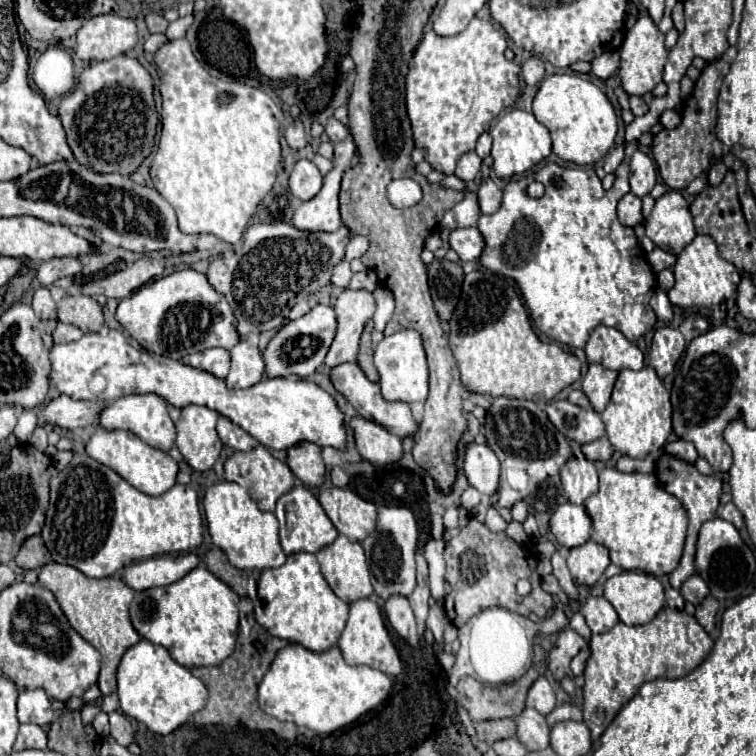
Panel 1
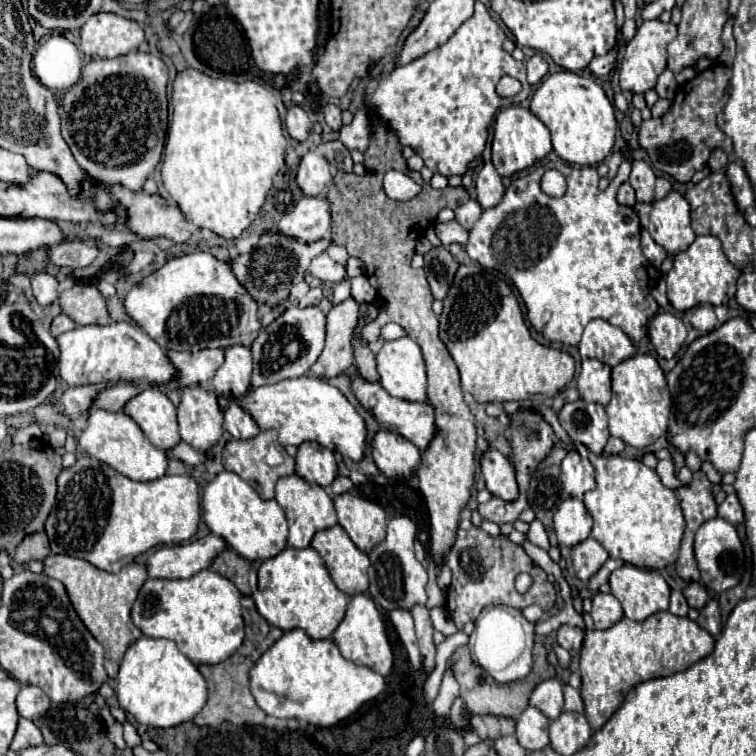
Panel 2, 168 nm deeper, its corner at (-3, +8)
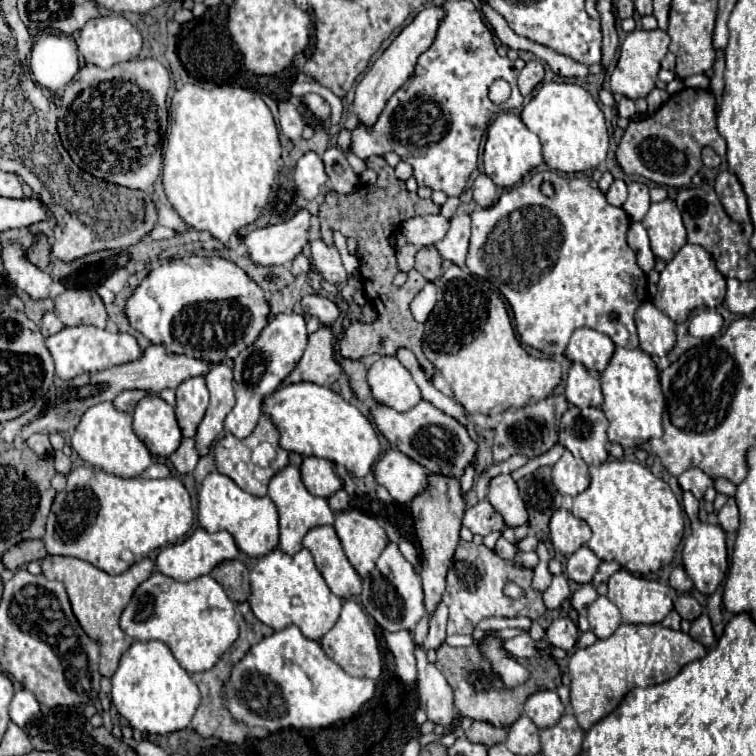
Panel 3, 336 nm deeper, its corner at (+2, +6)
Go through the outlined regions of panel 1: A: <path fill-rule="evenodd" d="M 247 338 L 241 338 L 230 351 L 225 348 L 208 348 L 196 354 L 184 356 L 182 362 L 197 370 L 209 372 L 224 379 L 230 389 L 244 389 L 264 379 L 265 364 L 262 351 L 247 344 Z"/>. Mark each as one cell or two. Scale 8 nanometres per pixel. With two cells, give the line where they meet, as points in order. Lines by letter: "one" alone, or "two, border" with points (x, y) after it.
A: two, border (230, 351), (229, 369), (225, 378)

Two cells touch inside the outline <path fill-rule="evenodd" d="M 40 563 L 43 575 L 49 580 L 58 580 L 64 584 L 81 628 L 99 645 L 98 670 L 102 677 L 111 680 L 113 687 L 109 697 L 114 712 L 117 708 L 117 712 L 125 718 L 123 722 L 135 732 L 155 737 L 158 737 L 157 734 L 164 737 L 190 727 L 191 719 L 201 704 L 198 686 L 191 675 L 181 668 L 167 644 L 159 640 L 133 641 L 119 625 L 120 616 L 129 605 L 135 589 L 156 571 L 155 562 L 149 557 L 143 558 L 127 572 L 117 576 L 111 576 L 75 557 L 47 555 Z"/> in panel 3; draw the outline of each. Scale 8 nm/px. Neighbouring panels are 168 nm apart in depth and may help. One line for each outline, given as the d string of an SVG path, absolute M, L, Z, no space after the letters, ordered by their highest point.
M47 555L40 563L43 575L49 580L58 580L64 584L77 621L87 636L97 642L100 647L99 672L102 677L112 677L121 655L133 643L133 638L127 636L120 628L120 616L125 607L129 605L135 589L145 582L153 571L156 571L155 562L149 557L143 558L137 564L133 564L127 572L117 576L111 576L93 564L75 557Z
M159 640L133 641L131 647L121 655L118 667L110 680L113 687L109 697L114 712L117 708L117 712L125 718L123 722L135 732L142 732L145 736L158 737L157 734L161 734L160 737L164 737L177 730L190 727L191 719L195 715L197 707L201 704L198 686L191 679L191 675L181 668L167 644L159 642Z

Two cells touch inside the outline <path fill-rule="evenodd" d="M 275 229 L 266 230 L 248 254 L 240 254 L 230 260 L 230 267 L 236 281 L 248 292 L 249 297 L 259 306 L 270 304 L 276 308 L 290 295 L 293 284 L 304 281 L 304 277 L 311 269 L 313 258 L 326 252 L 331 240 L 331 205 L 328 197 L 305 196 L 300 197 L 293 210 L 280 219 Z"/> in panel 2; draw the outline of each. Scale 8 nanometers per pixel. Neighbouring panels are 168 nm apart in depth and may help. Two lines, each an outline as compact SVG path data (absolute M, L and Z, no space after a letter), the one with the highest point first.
M303 195L293 210L277 224L280 233L304 242L331 237L332 216L328 197Z
M275 229L266 230L254 246L254 250L248 254L240 254L234 260L230 260L230 267L236 281L248 292L249 297L259 306L270 304L276 308L280 302L284 302L290 295L293 284L304 281L304 277L311 269L313 258L326 252L333 244L331 237L321 238L314 242L304 242L291 236L286 236Z

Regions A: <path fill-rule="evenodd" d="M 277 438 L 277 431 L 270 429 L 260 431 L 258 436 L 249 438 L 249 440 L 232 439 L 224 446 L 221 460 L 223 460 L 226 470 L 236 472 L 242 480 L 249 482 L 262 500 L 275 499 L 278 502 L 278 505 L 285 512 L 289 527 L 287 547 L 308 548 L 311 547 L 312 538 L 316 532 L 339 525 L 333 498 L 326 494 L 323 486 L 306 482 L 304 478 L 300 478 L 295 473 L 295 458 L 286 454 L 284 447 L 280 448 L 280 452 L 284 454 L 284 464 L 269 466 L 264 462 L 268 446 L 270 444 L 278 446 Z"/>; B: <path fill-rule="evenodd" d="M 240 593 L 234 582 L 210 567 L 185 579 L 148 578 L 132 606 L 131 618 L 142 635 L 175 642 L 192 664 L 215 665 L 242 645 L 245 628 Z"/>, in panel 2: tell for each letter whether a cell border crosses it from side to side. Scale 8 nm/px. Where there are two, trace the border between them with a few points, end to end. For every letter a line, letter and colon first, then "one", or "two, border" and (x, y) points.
A: two, border (295, 473), (282, 477), (275, 484), (275, 498)
B: one

